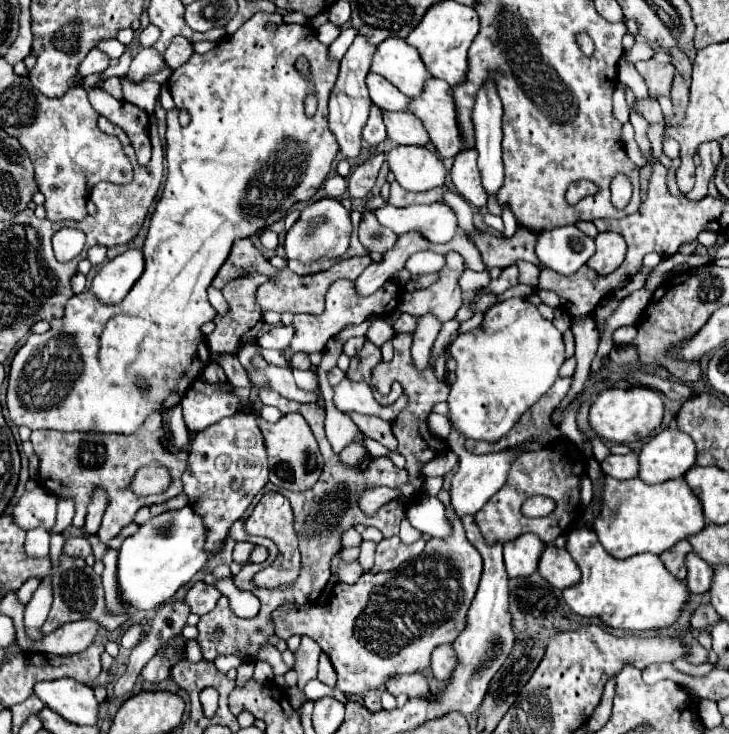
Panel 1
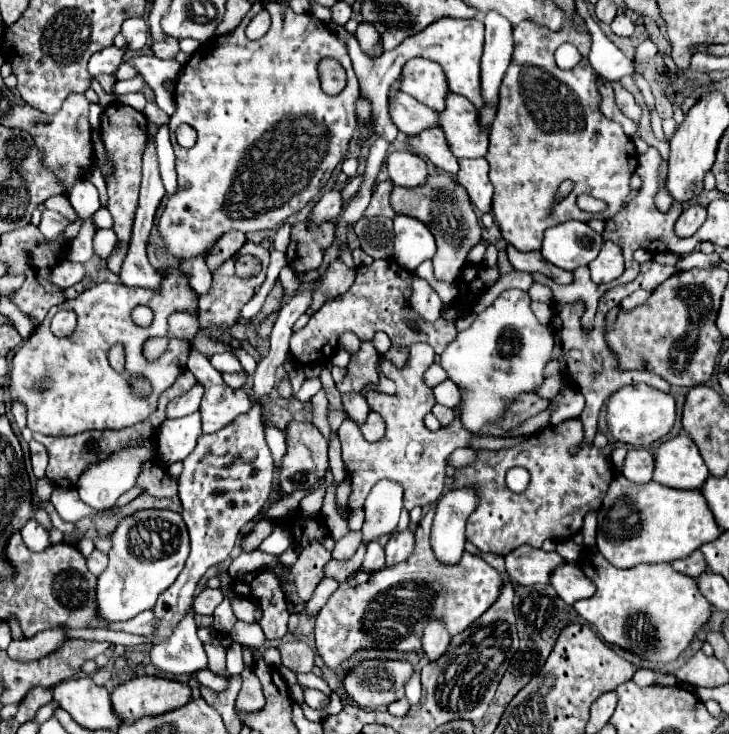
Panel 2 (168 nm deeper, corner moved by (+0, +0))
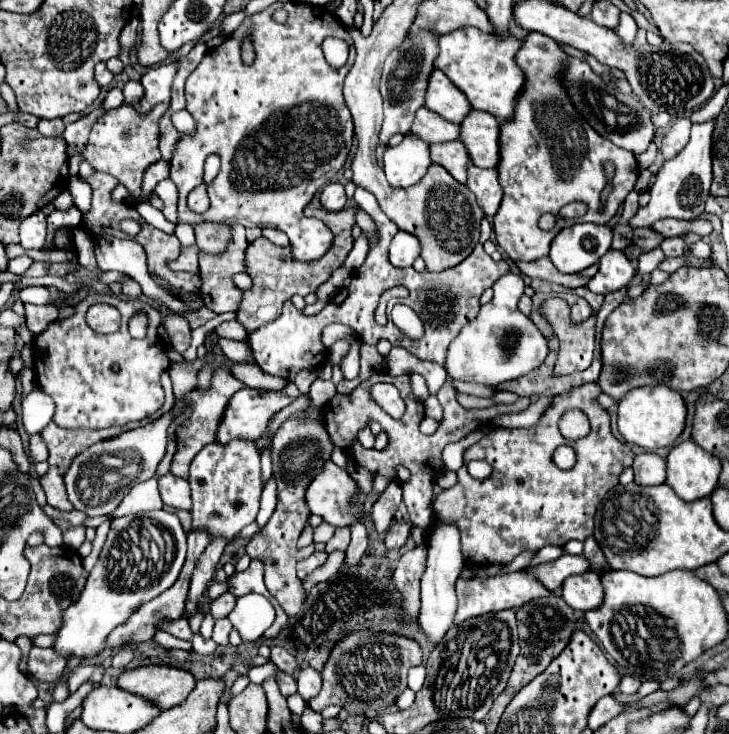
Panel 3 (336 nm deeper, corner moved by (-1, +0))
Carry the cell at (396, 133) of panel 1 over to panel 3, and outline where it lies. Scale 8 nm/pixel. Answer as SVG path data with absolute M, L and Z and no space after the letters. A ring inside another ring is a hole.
M459 139L447 141L447 143L431 143L429 153L431 153L433 163L445 167L459 183L465 183L469 155L465 153L465 147Z

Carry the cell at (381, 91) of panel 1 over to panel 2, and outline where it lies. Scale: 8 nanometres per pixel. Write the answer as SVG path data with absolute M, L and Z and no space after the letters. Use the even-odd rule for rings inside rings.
M402 91L396 93L390 103L390 117L396 127L408 137L422 133L424 129L438 127L438 113L426 105L420 105L420 101Z

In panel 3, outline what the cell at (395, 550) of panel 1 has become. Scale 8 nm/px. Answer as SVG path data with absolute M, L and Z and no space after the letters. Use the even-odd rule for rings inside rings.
M395 521L391 527L389 527L389 531L385 533L385 549L387 551L399 551L405 543L407 543L407 539L409 539L409 525L405 523L405 521Z

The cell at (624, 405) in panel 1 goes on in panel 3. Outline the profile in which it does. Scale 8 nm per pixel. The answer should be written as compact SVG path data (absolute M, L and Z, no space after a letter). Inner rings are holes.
M665 385L659 387L637 387L631 389L621 401L619 401L619 433L627 443L639 445L647 451L655 451L659 447L671 445L685 427L685 403L679 391L673 391Z

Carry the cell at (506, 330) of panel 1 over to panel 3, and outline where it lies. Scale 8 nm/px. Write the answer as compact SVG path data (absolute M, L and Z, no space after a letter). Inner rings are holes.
M507 273L493 285L493 299L481 307L479 315L461 329L451 341L445 369L449 377L481 385L501 385L511 379L519 379L539 367L547 357L547 339L537 325L519 311L519 299L525 283L519 275Z

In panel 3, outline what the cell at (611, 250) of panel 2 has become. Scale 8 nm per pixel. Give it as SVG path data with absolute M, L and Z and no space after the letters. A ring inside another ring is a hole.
M609 249L609 253L605 253L605 257L601 257L599 271L589 281L587 287L593 293L605 295L605 293L611 293L611 291L625 287L635 277L635 273L637 273L635 263L623 251Z

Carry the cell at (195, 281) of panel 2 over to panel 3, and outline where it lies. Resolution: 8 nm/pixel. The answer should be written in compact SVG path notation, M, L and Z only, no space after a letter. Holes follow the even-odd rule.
M195 245L189 247L189 249L185 249L185 251L181 251L179 259L171 263L171 269L175 269L175 271L199 273L199 259L197 259L197 255L199 255L199 249L197 249Z

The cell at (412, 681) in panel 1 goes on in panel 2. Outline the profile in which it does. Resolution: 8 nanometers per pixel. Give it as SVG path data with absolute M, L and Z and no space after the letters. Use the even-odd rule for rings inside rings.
M370 659L346 673L342 685L356 705L362 709L378 709L402 699L410 675L412 665L408 661Z

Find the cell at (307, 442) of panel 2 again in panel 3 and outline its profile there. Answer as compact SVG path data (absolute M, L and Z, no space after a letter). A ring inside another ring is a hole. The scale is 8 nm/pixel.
M325 461L323 469L313 477L305 491L305 501L311 513L321 515L335 527L351 525L361 517L361 509L349 509L349 499L355 493L355 481L347 471L333 461Z

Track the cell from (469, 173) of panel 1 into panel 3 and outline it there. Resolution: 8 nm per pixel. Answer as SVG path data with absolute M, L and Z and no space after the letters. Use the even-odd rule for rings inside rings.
M475 165L467 167L467 187L475 193L479 207L487 217L493 217L499 209L503 191L497 181L497 169L481 169Z

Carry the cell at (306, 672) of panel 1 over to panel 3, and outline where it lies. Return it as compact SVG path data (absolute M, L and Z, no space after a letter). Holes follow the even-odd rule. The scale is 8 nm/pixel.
M277 645L271 647L271 661L273 661L283 673L287 673L287 675L293 675L295 671L299 671L297 659L295 659L287 649L283 649L283 647L277 647Z

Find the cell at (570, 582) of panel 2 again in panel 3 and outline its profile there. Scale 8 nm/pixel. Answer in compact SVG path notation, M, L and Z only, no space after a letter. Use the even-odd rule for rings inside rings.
M587 571L567 577L561 589L561 597L575 611L595 609L595 605L601 605L603 601L603 585L599 573Z

